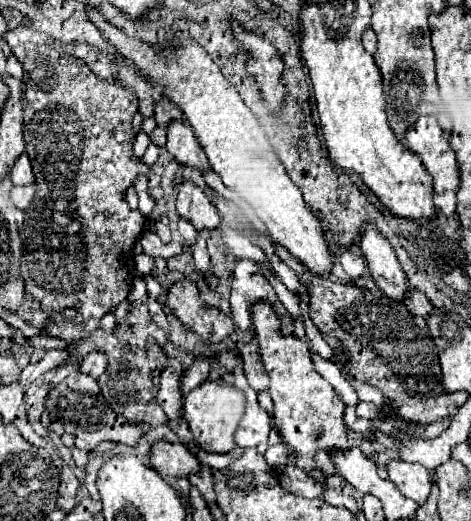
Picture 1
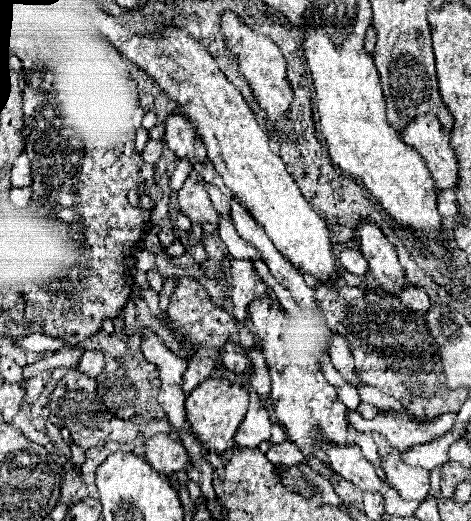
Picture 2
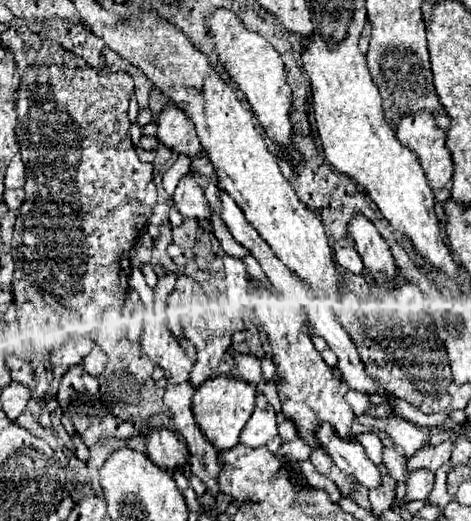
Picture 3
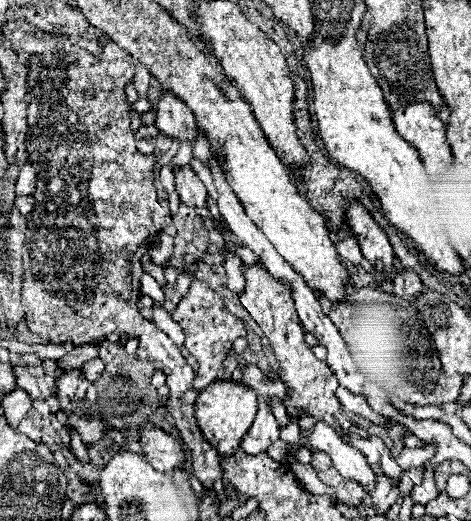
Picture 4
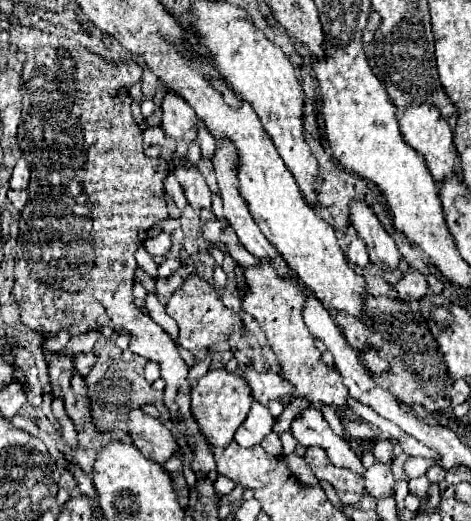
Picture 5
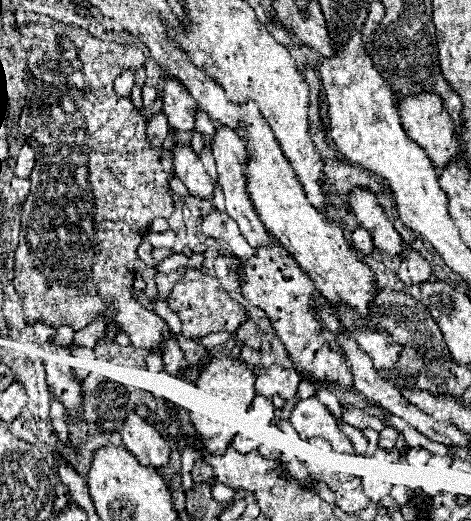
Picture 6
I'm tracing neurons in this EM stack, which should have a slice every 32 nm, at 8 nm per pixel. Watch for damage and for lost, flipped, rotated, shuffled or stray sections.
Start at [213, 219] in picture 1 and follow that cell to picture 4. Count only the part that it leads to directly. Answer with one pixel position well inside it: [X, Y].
[189, 187]

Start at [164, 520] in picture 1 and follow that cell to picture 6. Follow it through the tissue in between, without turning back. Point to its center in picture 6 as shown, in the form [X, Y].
[134, 502]

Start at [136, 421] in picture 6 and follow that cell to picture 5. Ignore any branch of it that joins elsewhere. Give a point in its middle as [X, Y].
[152, 436]

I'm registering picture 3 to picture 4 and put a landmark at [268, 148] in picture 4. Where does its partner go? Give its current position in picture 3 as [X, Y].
[269, 155]

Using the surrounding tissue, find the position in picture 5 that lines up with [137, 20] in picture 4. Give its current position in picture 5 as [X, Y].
[143, 26]

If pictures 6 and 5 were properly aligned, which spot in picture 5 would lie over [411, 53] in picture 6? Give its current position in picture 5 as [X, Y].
[409, 59]

